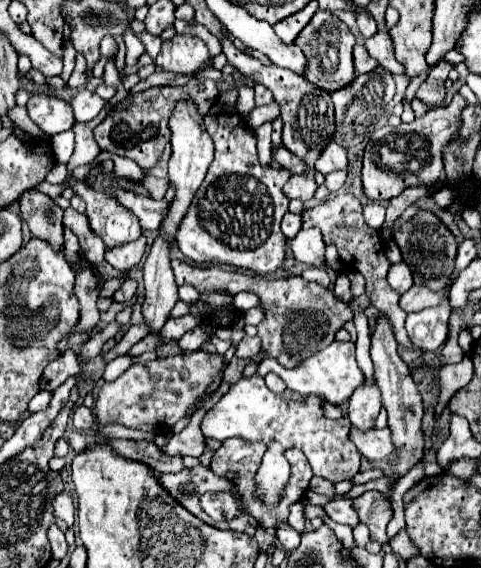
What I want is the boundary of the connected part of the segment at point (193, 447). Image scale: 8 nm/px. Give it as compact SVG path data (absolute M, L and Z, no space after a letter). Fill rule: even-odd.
M222 382L216 393L198 411L194 411L190 423L180 433L174 433L160 449L166 455L192 455L192 457L200 457L204 453L204 449L206 449L204 447L204 435L202 435L202 429L200 429L200 421L206 415L206 411L210 411L210 407L214 407L214 401L218 401L229 389L230 384Z

